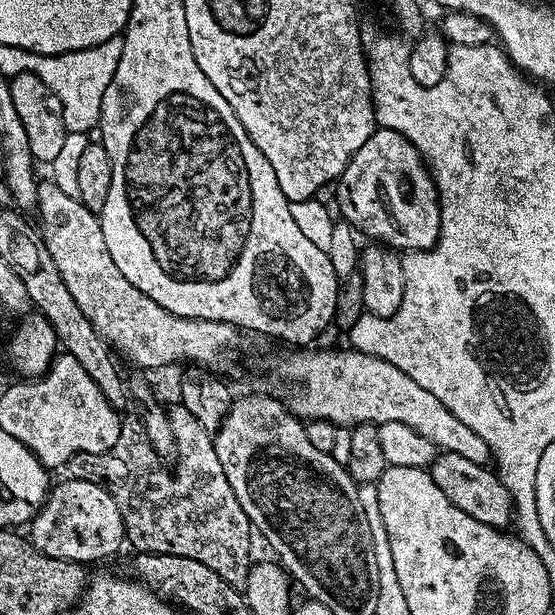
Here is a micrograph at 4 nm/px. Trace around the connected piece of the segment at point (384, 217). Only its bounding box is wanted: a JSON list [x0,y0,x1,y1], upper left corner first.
[336,128,440,252]

